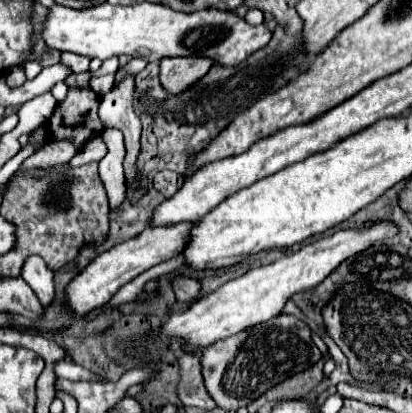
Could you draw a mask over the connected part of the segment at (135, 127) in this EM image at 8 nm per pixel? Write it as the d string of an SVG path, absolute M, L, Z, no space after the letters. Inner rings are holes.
M125 75L119 85L115 85L101 99L99 117L105 127L117 127L125 135L125 183L127 187L135 183L135 161L139 157L139 137L141 137L141 121L133 111L135 99L135 75Z

